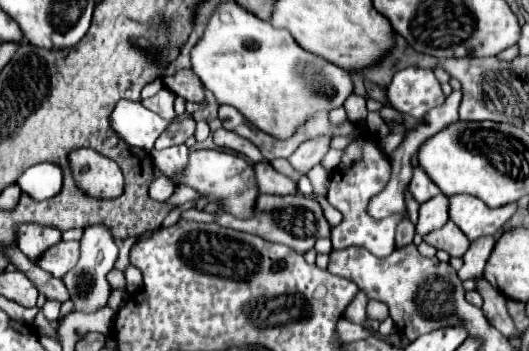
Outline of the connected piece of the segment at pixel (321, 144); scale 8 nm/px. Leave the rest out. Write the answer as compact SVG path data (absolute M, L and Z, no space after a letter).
M318 136L312 140L302 142L296 152L288 158L288 162L302 174L308 174L316 164L322 162L322 158L326 156L326 152L330 150L330 142L332 136Z

